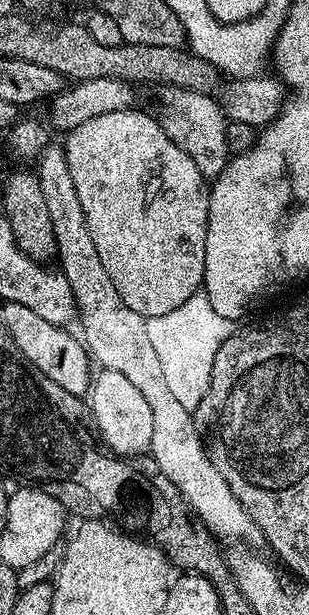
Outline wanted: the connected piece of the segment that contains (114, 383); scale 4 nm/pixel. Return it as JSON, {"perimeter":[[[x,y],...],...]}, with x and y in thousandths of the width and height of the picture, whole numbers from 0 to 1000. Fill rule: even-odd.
{"perimeter":[[[324,600],[304,610],[301,626],[288,636],[288,659],[294,675],[307,678],[307,698],[320,702],[330,724],[350,725],[388,741],[463,741],[485,733],[495,715],[495,668],[482,665],[469,644],[456,644],[453,634],[392,605]]]}

